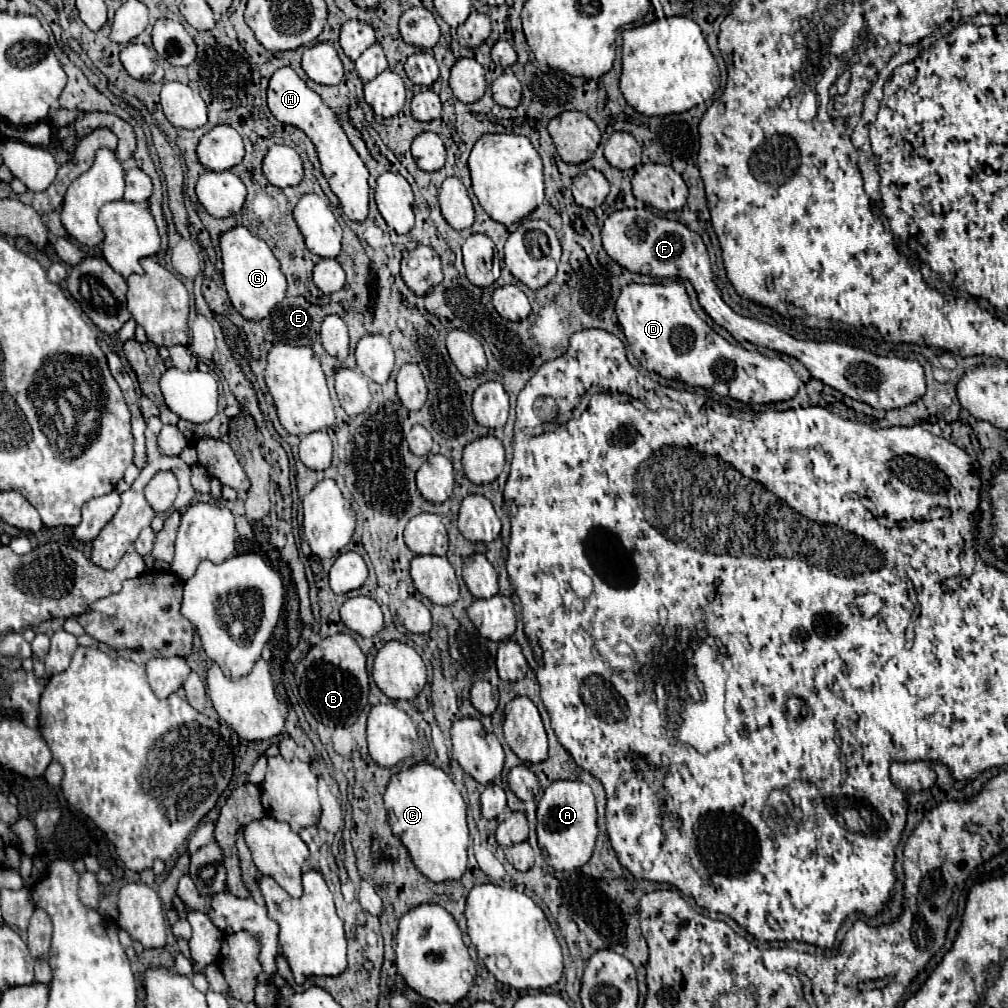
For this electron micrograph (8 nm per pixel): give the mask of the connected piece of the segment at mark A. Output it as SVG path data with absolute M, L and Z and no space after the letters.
M555 780L537 806L537 838L555 870L575 870L589 862L597 838L595 796L585 782Z

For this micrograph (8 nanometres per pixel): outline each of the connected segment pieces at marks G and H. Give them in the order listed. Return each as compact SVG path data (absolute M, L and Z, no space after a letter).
M235 226L221 236L221 258L223 258L223 278L229 292L233 308L245 318L259 322L267 318L273 308L285 298L287 280L281 272L281 264L265 240L253 236L245 226Z
M283 66L271 76L269 90L267 90L267 106L279 122L297 126L311 138L311 142L317 148L323 176L327 178L333 194L339 198L341 210L351 220L363 222L367 218L367 210L369 210L369 184L367 184L369 170L363 164L363 160L359 158L359 154L355 152L355 148L351 146L341 124L337 122L337 114L333 114L333 110L329 110L329 106L325 106L321 96L317 92L313 92L297 76L297 72L291 66Z

